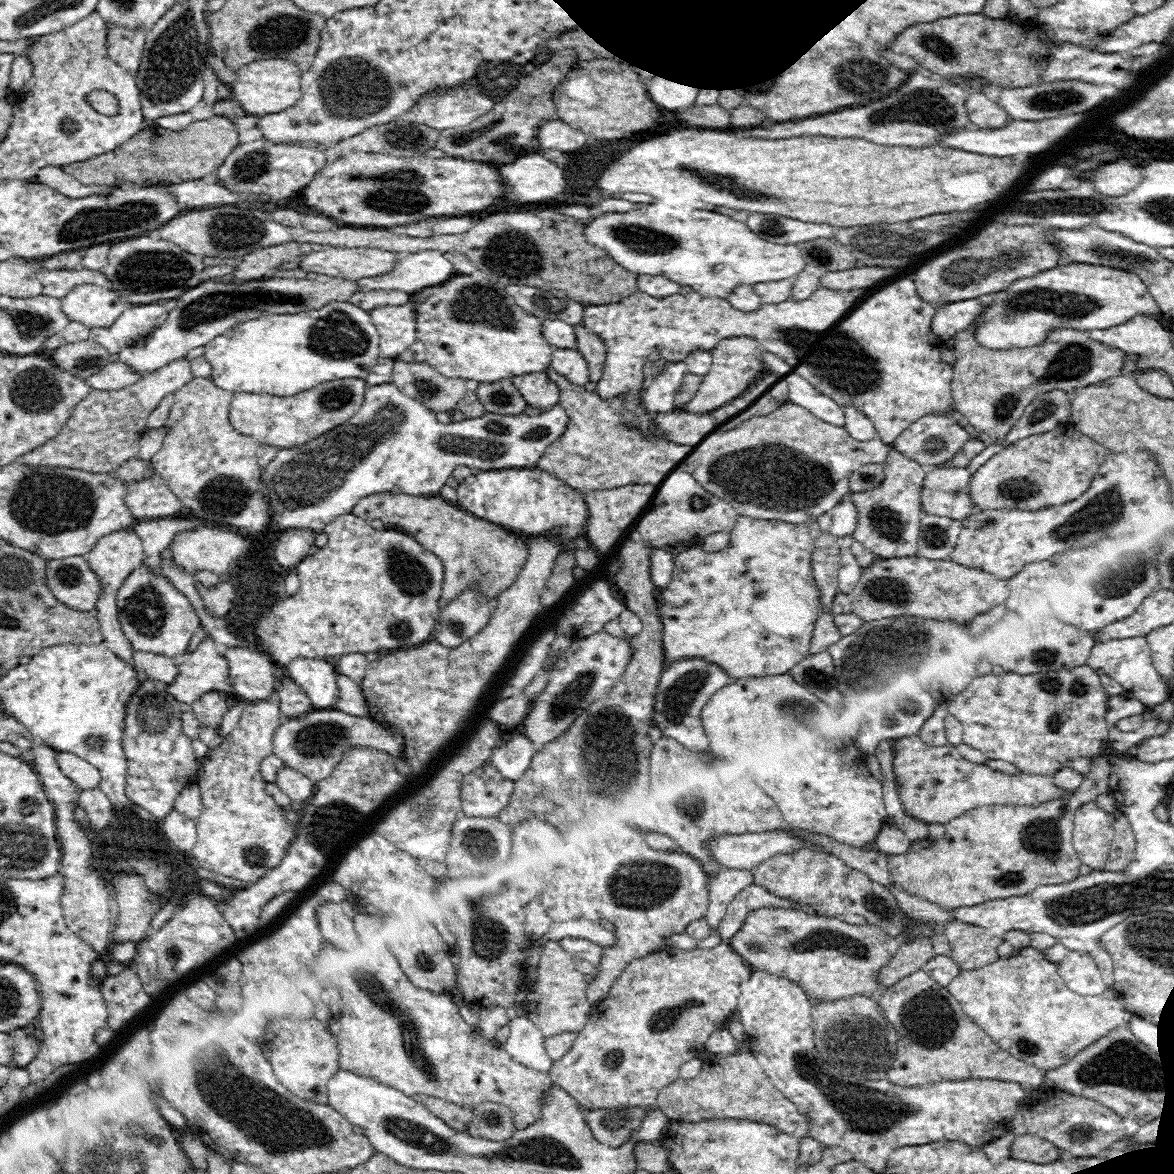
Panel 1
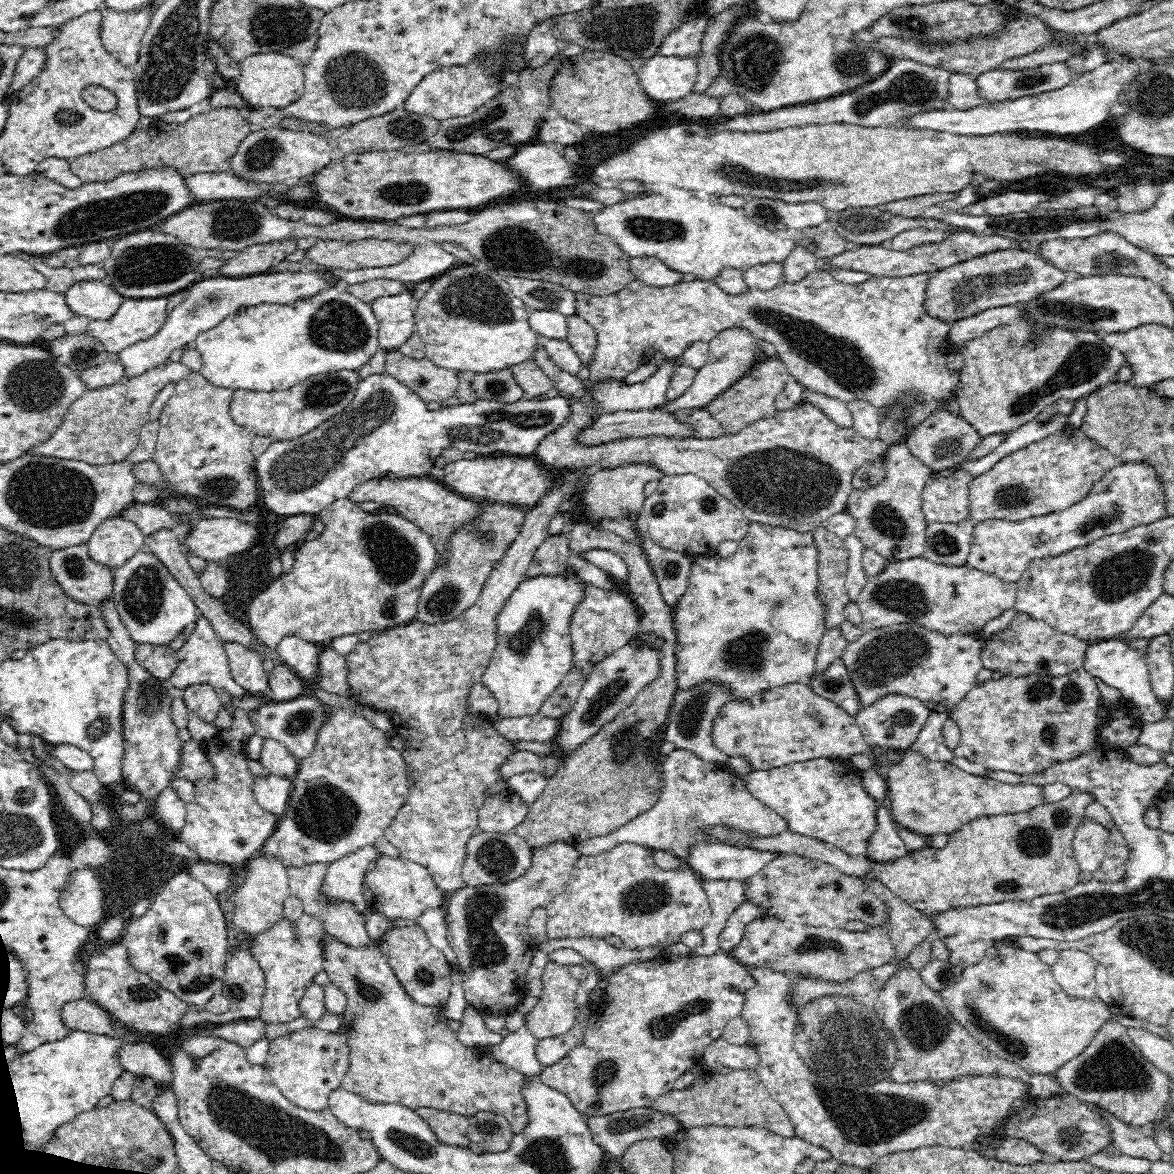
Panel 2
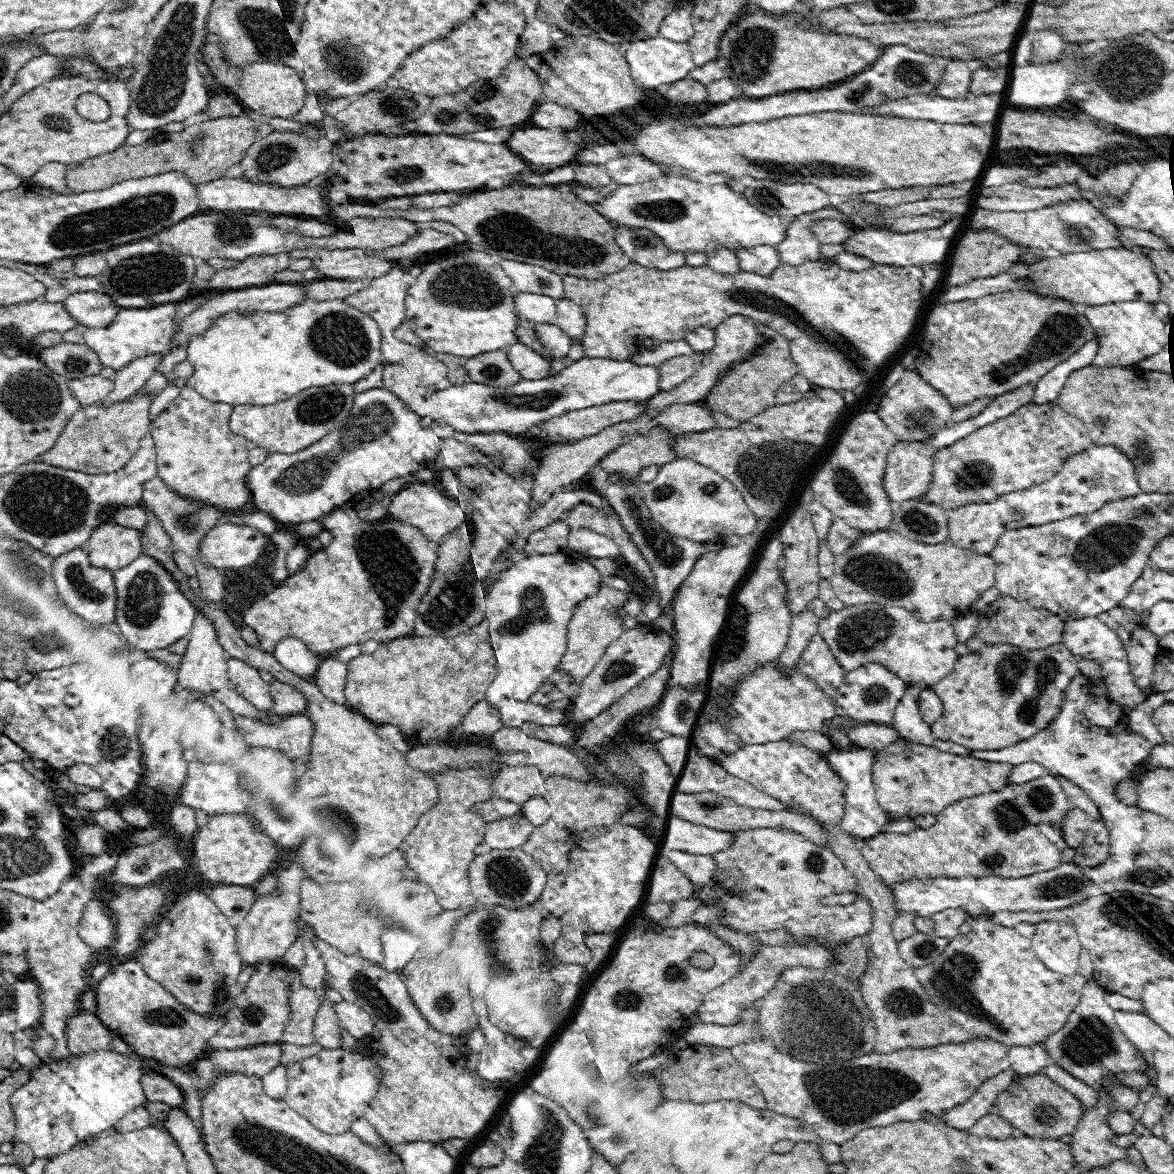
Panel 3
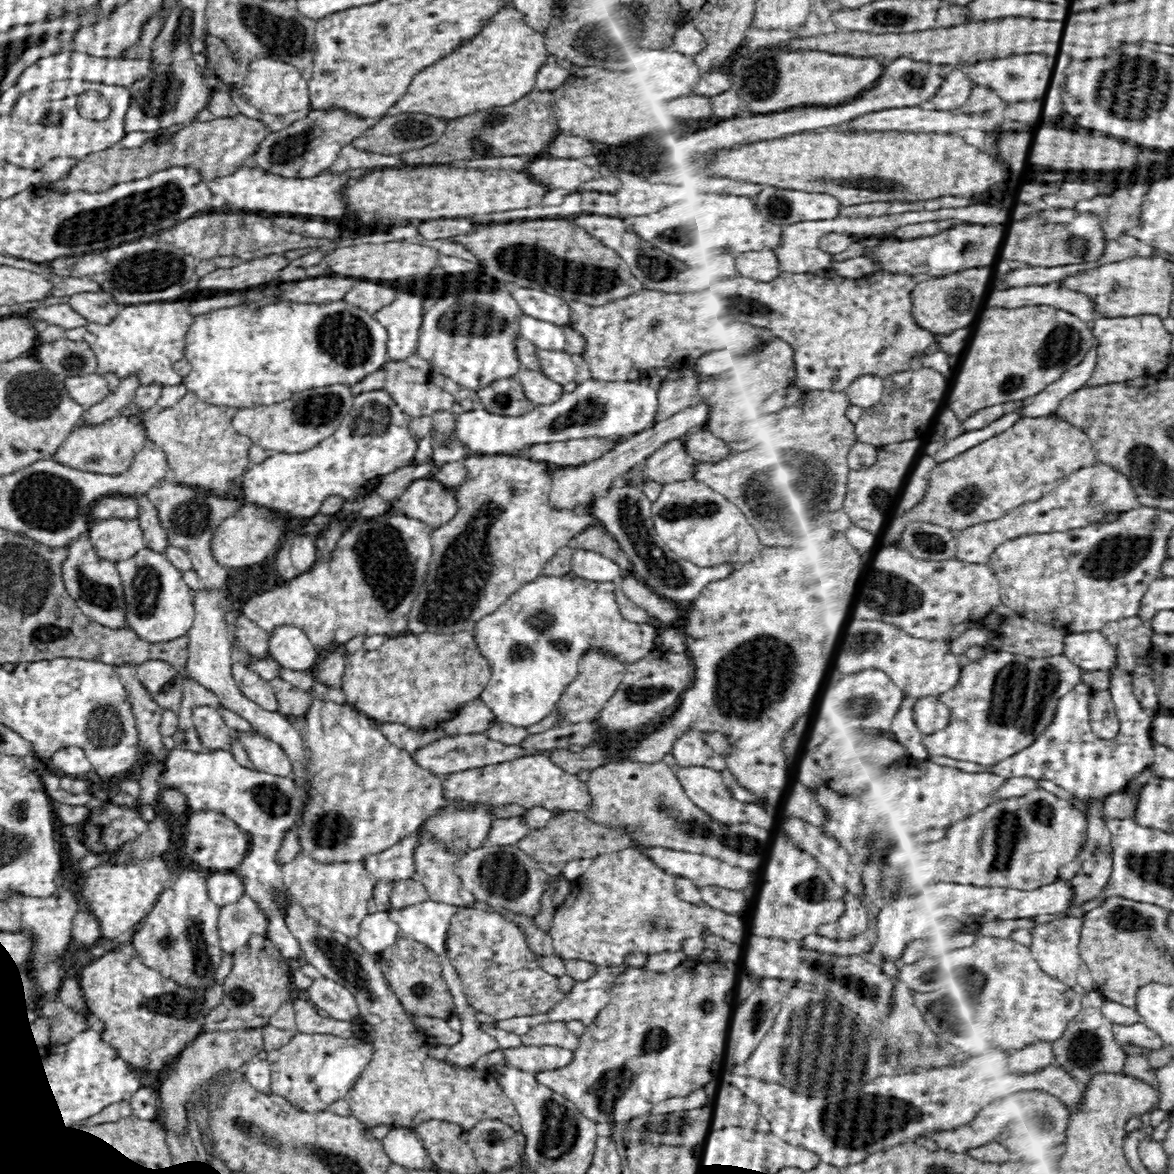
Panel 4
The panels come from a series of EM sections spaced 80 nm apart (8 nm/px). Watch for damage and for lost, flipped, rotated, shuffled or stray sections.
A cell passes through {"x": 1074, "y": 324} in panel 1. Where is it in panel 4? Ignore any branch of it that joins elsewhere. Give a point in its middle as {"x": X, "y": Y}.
{"x": 1141, "y": 287}

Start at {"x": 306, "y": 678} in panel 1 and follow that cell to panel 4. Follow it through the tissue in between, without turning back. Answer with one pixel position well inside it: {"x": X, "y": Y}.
{"x": 289, "y": 647}

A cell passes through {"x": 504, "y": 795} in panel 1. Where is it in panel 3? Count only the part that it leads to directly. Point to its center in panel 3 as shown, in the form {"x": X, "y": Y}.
{"x": 513, "y": 832}

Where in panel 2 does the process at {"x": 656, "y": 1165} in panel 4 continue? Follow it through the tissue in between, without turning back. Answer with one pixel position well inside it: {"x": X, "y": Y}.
{"x": 650, "y": 1160}

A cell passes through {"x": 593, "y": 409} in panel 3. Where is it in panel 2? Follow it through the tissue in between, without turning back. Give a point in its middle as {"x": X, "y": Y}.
{"x": 653, "y": 423}

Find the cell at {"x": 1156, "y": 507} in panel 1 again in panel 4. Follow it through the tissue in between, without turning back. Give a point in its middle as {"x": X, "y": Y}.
{"x": 1099, "y": 490}

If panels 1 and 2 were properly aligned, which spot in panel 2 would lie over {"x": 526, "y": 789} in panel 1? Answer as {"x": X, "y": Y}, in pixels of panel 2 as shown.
{"x": 548, "y": 803}

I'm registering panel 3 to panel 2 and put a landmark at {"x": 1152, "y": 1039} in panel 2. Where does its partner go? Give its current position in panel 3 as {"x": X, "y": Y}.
{"x": 1137, "y": 1017}

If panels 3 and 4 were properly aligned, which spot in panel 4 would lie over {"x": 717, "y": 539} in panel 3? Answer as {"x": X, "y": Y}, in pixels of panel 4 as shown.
{"x": 724, "y": 562}

